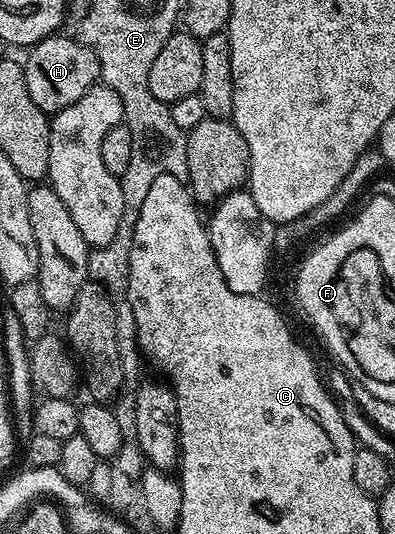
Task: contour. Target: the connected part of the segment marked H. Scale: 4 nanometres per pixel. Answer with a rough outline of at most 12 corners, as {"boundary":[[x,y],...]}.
{"boundary":[[58,32],[23,58],[27,92],[57,114],[98,85],[91,48]]}

